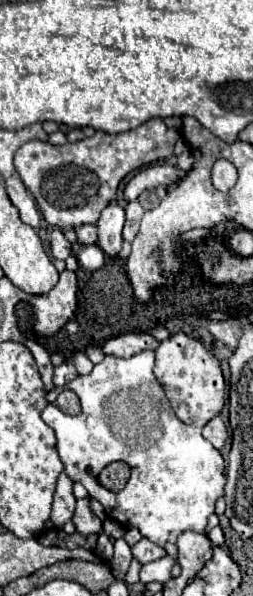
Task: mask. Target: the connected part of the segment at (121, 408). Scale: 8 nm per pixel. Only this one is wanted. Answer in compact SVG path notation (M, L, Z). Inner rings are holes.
M140 351L138 355L132 355L128 359L106 355L100 363L94 365L90 375L78 375L74 381L66 383L64 387L54 387L46 397L48 405L42 411L42 419L56 433L58 439L56 447L68 477L72 481L80 481L86 487L88 495L104 505L104 511L110 519L118 521L126 529L138 527L146 539L164 547L166 543L176 543L178 535L184 531L206 533L208 517L214 513L218 497L224 495L226 475L224 475L224 459L218 453L218 449L202 437L200 427L190 427L176 417L152 369L154 369L154 351ZM66 389L72 389L80 399L82 413L76 417L62 413L54 403L54 399ZM112 461L126 461L132 473L124 489L116 493L106 491L106 487L98 483L98 473Z

